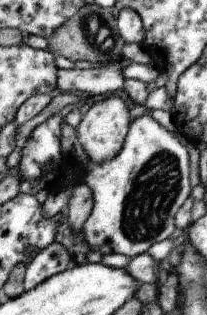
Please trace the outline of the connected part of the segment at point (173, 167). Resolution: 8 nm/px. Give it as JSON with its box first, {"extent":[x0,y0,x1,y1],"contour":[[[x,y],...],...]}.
{"extent":[81,113,190,258],"contour":[[[148,113],[130,123],[120,150],[111,159],[99,163],[87,161],[83,181],[91,190],[92,208],[81,231],[90,249],[99,251],[103,256],[114,253],[132,258],[146,252],[153,243],[171,237],[175,228],[175,212],[190,192],[187,160],[187,150],[179,144],[173,133],[157,124]]]}

